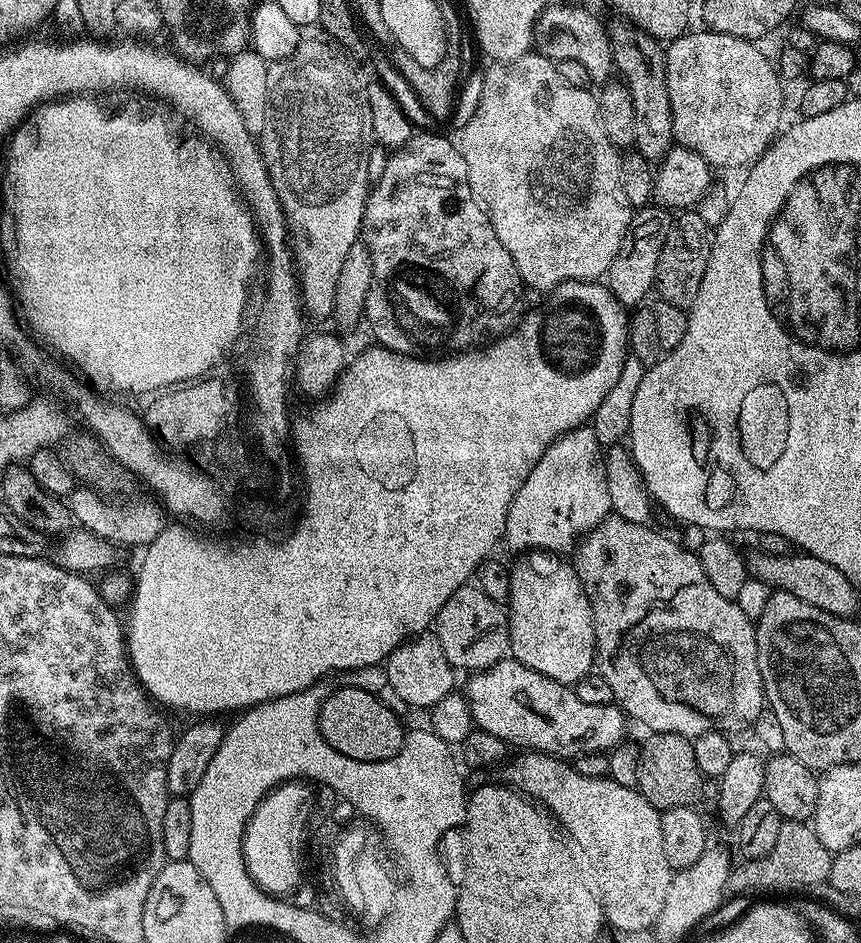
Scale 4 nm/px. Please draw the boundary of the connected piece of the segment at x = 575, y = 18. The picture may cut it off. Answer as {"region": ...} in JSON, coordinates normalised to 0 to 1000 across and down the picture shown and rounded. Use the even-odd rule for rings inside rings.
{"region":[[[646,4],[633,8],[623,25],[620,51],[636,64],[649,66],[666,64],[679,72],[685,78],[688,89],[700,91],[712,84],[711,50],[706,39],[703,22],[696,21],[688,13],[678,8],[663,8],[660,4]]]}

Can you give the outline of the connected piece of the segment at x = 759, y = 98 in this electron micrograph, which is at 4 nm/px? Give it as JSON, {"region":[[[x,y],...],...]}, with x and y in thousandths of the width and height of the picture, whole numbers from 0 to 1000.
{"region":[[[800,32],[785,42],[779,43],[774,51],[774,87],[776,88],[778,112],[780,113],[780,143],[789,156],[800,157],[811,163],[815,163],[815,168],[820,168],[820,172],[826,174],[828,179],[861,178],[861,180],[864,180],[878,173],[879,168],[897,154],[898,148],[907,139],[906,126],[911,123],[911,93],[906,90],[906,81],[901,77],[900,70],[887,60],[886,53],[875,43],[852,40],[848,36],[839,36],[837,34],[816,33]]]}

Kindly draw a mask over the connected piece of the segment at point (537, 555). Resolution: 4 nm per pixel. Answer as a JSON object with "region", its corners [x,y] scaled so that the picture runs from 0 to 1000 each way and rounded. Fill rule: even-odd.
{"region":[[[618,583],[605,590],[609,591],[592,602],[595,630],[588,643],[595,678],[593,695],[643,723],[668,727],[689,712],[692,702],[692,657],[688,653],[688,641],[661,595],[659,598],[649,589],[631,583]]]}

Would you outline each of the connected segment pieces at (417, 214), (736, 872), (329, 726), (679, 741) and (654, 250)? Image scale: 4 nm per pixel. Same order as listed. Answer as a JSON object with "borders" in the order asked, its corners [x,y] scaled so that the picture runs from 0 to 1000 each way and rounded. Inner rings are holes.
{"borders":[[[[506,142],[480,143],[467,159],[452,164],[451,175],[445,181],[444,190],[434,195],[424,214],[420,255],[422,258],[425,257],[432,262],[432,271],[430,270],[432,302],[423,321],[423,335],[425,344],[427,339],[433,354],[437,355],[436,364],[443,369],[451,369],[454,373],[461,373],[468,378],[487,379],[491,374],[488,373],[491,369],[503,369],[506,372],[503,374],[506,375],[534,375],[547,370],[554,364],[548,356],[548,331],[567,331],[569,339],[576,333],[589,336],[597,322],[603,318],[604,305],[606,306],[606,298],[597,282],[597,274],[592,274],[592,269],[588,269],[588,261],[583,261],[583,257],[578,257],[578,252],[574,248],[574,240],[569,240],[562,220],[548,207],[541,185],[541,172],[537,168],[533,156],[526,150],[524,153],[516,144],[504,143]]],[[[911,870],[907,880],[904,881],[904,889],[900,890],[899,899],[892,906],[879,912],[864,912],[851,919],[843,931],[842,947],[850,949],[851,946],[852,949],[859,950],[863,946],[929,946],[933,942],[947,944],[961,934],[967,907],[963,899],[955,897],[947,877],[934,872]]],[[[391,729],[372,750],[372,776],[402,804],[420,808],[444,808],[458,804],[467,795],[472,772],[465,769],[460,755],[445,747],[432,734],[423,730]]],[[[760,776],[749,789],[742,790],[741,829],[739,836],[761,857],[786,857],[804,855],[813,844],[815,824],[811,807],[806,805],[806,791],[800,782],[782,776]]],[[[767,218],[747,220],[735,228],[729,247],[725,250],[713,278],[706,283],[704,294],[706,305],[726,328],[734,329],[747,323],[751,319],[748,317],[751,316],[753,309],[756,311],[761,306],[764,269],[769,269],[769,260],[774,257],[780,234],[782,230]]]]}

